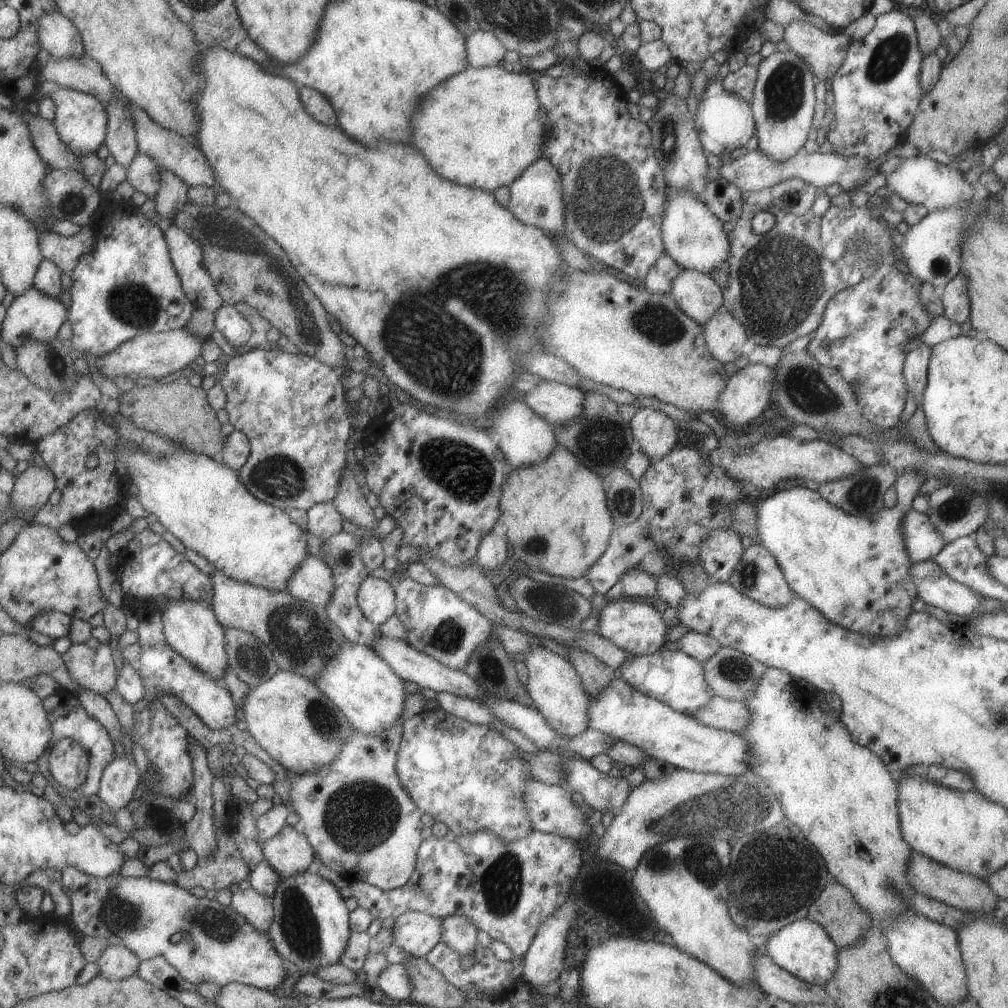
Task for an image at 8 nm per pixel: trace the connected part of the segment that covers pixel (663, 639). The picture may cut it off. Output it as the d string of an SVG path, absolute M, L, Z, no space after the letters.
M621 598L607 601L601 610L597 633L610 640L629 655L650 655L663 649L667 642L668 624L662 614L651 605L637 604L633 599Z

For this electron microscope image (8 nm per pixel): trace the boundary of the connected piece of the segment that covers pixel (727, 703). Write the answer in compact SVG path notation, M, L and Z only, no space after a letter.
M713 695L705 707L695 711L691 716L700 723L716 729L743 733L748 726L750 712L745 701L734 701Z

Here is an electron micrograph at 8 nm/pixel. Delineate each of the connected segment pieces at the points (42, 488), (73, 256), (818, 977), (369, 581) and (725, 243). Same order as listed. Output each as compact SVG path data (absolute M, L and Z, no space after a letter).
M29 465L25 471L17 474L8 494L10 504L19 511L29 511L47 503L47 498L56 488L52 472Z
M83 226L73 236L58 235L47 230L38 233L40 253L49 262L55 263L61 272L71 272L80 256L90 253L96 244L93 227Z
M807 918L786 924L783 928L776 930L768 937L765 951L780 969L812 985L827 984L838 967L838 948L832 938L819 924Z
M367 576L356 590L356 603L362 615L379 627L394 614L394 590L388 580Z
M666 186L666 201L661 219L660 233L664 252L681 269L703 274L724 269L729 252L729 241L721 227L722 222L707 208L707 205L687 191L669 189Z

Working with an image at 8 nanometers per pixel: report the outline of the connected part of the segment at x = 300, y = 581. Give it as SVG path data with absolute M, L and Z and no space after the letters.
M307 555L287 579L286 592L299 600L325 608L334 591L332 572L320 559Z

